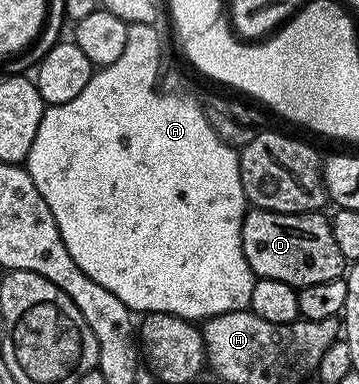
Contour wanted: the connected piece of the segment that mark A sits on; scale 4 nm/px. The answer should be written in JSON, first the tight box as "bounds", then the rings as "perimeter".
{"bounds":[25,23,257,321],"perimeter":[[[153,23],[130,24],[121,57],[117,57],[113,65],[105,65],[94,72],[93,79],[97,86],[81,89],[81,93],[77,93],[73,101],[52,103],[44,110],[41,125],[37,125],[37,137],[33,137],[33,149],[29,149],[25,166],[33,177],[33,185],[37,185],[41,197],[45,197],[45,205],[49,205],[57,221],[59,232],[65,241],[65,249],[69,249],[69,257],[73,257],[73,261],[77,261],[82,271],[93,281],[97,281],[97,285],[109,289],[113,297],[121,297],[121,301],[125,301],[125,305],[133,313],[156,311],[190,321],[206,321],[218,315],[250,308],[257,276],[251,272],[249,261],[245,261],[245,249],[241,245],[243,216],[247,214],[249,204],[245,189],[241,185],[239,151],[226,144],[214,131],[213,125],[206,117],[204,104],[198,98],[191,103],[187,103],[187,99],[159,99],[159,95],[151,91],[155,55],[160,55],[165,50],[159,29]]]}

